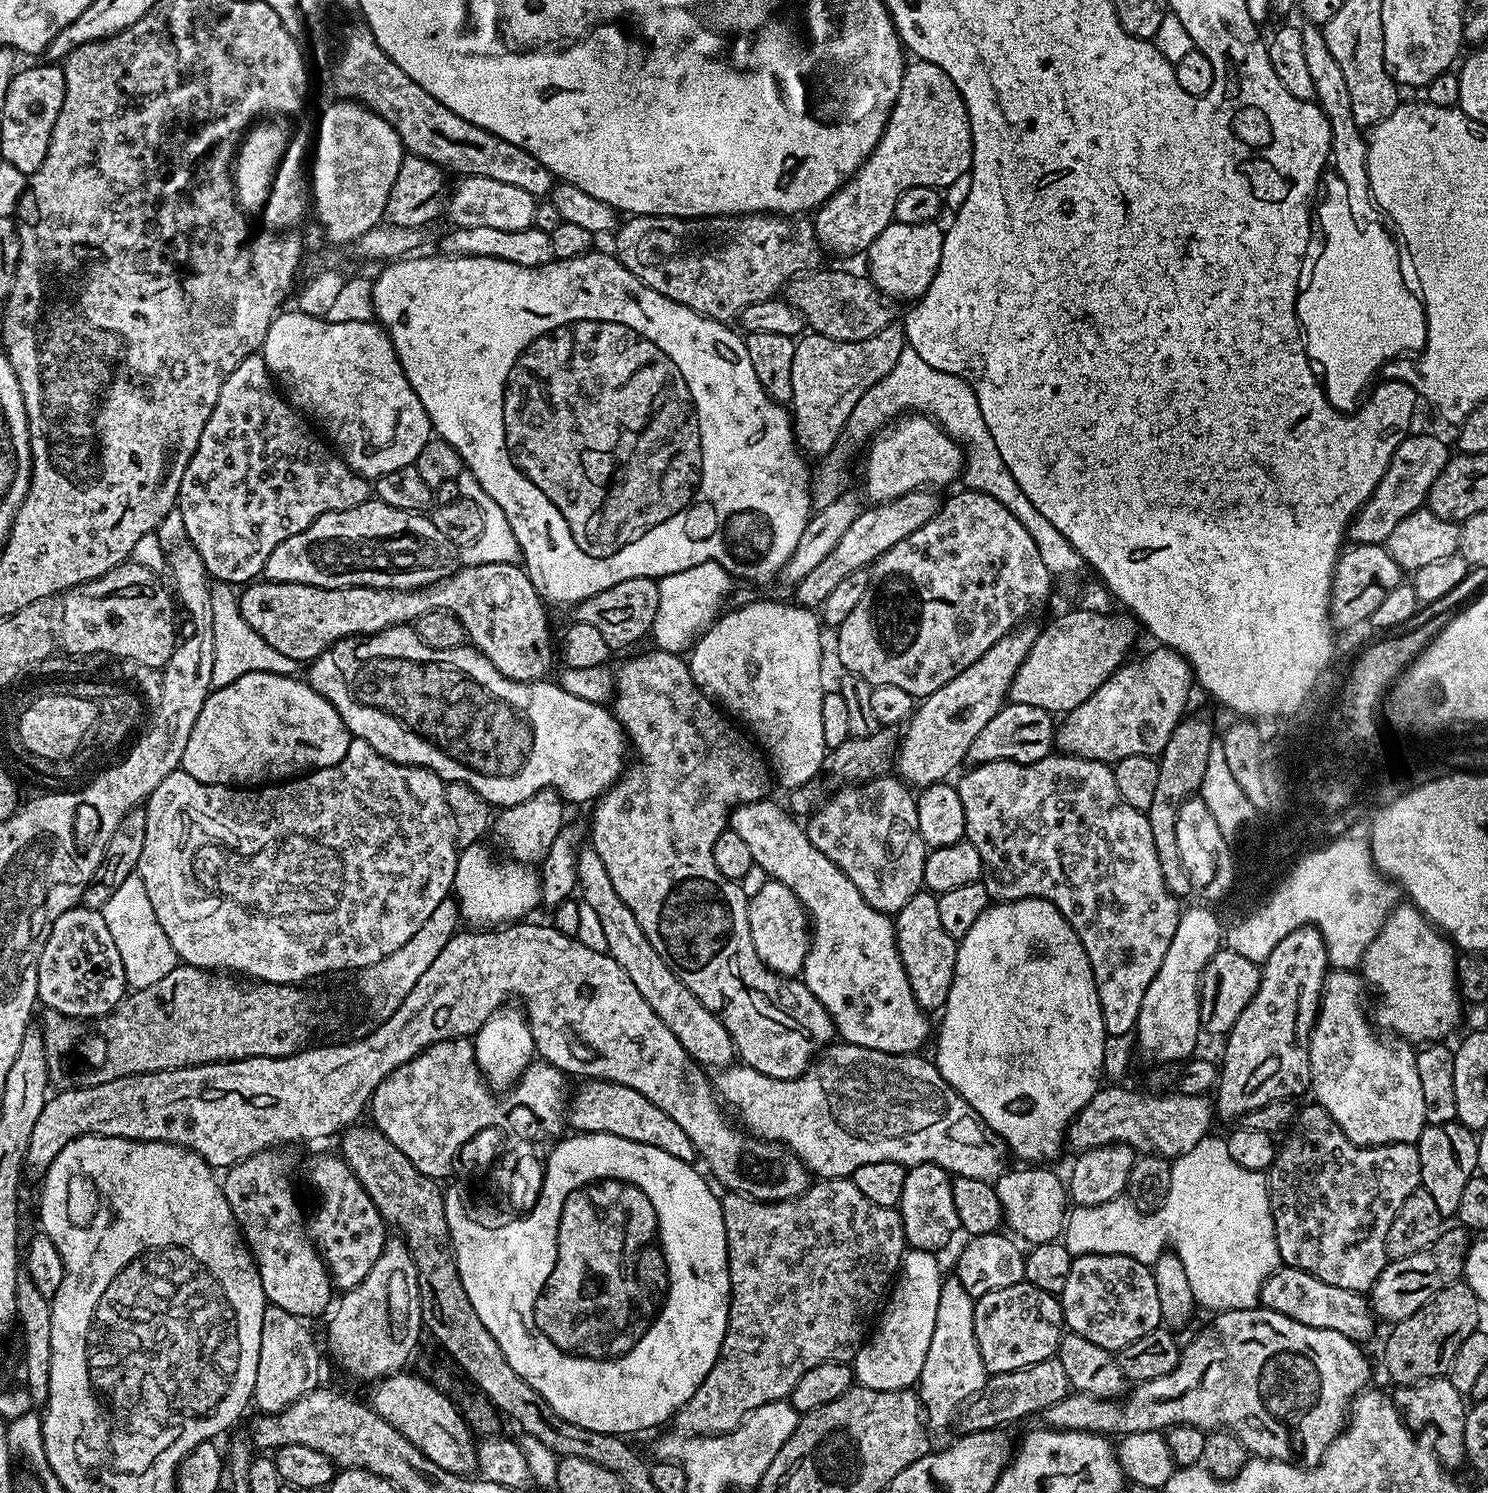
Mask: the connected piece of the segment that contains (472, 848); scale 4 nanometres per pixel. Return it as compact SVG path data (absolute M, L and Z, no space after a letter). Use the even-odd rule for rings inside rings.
M484 842L469 844L457 855L452 886L461 917L472 926L507 926L531 917L528 915L540 904L537 869L523 862L499 864L486 845Z

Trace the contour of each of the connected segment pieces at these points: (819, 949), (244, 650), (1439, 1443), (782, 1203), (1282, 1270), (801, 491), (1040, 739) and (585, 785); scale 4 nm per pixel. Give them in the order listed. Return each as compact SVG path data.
M771 798L742 804L732 809L730 830L745 840L753 865L790 889L808 914L810 939L803 984L822 1002L843 1043L899 1056L919 1053L934 1028L928 1025L929 1013L920 1009L910 990L896 949L893 917L875 912L858 886L812 845L805 825L780 808Z
M218 582L213 587L212 609L214 619L213 689L228 686L248 673L268 672L279 676L290 676L297 673L296 668L300 666L299 661L279 653L250 629L249 623L240 614L239 599L231 585Z
M1446 1378L1421 1380L1419 1384L1400 1386L1395 1389L1394 1403L1400 1409L1405 1424L1413 1430L1429 1428L1432 1431L1430 1447L1432 1453L1440 1459L1445 1469L1456 1470L1465 1463L1464 1439L1466 1438L1466 1400L1465 1393L1454 1390Z
M850 1178L817 1179L815 1182L809 1183L808 1189L801 1196L795 1196L792 1200L755 1200L749 1196L743 1196L740 1192L725 1191L720 1196L720 1205L728 1239L728 1273L730 1274L732 1299L728 1301L728 1325L726 1334L722 1338L718 1358L714 1362L710 1374L706 1374L702 1386L698 1386L698 1390L694 1390L690 1402L683 1404L674 1417L675 1431L690 1436L720 1436L723 1432L733 1432L751 1412L758 1410L758 1406L766 1406L775 1400L791 1397L798 1378L802 1378L802 1374L806 1374L806 1370L831 1360L851 1361L866 1339L864 1323L868 1319L871 1321L877 1315L882 1304L882 1297L889 1285L893 1283L900 1261L903 1260L906 1251L899 1211L896 1208L874 1206L874 1202L870 1202L870 1198L863 1196L862 1190L858 1190L858 1186L854 1186L854 1182Z
M1287 1266L1277 1268L1276 1273L1266 1278L1260 1291L1260 1304L1278 1314L1286 1314L1286 1318L1294 1318L1294 1322L1302 1322L1302 1326L1338 1330L1338 1334L1346 1334L1346 1338L1357 1342L1370 1339L1378 1325L1371 1303L1361 1293L1342 1290L1342 1286L1330 1286L1330 1282L1322 1282Z
M599 250L587 252L586 255L578 258L556 260L553 263L544 264L540 268L519 268L517 264L489 256L420 255L422 254L412 254L407 258L397 259L387 266L381 267L380 274L372 285L375 319L392 339L392 345L396 348L406 378L418 394L426 414L432 420L435 435L439 439L450 442L450 446L454 446L458 450L458 454L464 459L465 469L472 471L474 478L482 486L482 490L486 490L486 494L490 498L494 498L494 502L498 502L498 506L502 506L502 514L506 514L506 522L510 522L510 530L514 530L514 538L518 538L522 567L527 572L534 590L538 590L541 600L549 605L569 604L569 606L575 606L586 598L590 598L610 586L618 586L618 582L632 580L635 576L651 576L653 578L669 576L676 571L686 570L687 567L698 566L699 563L711 560L724 567L728 571L728 575L737 581L753 580L756 584L764 584L767 580L775 581L779 577L786 562L794 554L794 548L798 546L798 540L802 538L802 530L806 530L810 513L813 511L812 499L809 496L810 468L808 464L804 465L805 457L796 446L789 409L783 404L777 404L762 390L762 382L758 382L758 378L754 374L754 365L750 363L750 354L746 354L744 336L739 331L731 332L728 329L731 327L727 323L711 320L709 316L703 316L701 312L695 312L692 308L682 306L678 302L658 294L658 290L646 287L629 268L620 263L615 255L607 256L606 253L599 252Z
M1005 703L998 714L994 714L994 718L982 726L978 738L974 738L968 751L968 760L973 765L985 764L991 760L1015 760L1017 764L1033 764L1053 751L1056 730L1053 713L1038 706Z
M398 624L395 628L387 628L381 632L375 632L374 635L367 638L349 638L347 640L340 640L336 644L331 644L328 649L321 654L321 656L316 657L315 660L311 661L310 667L312 668L306 675L306 682L308 685L314 689L318 695L322 698L326 698L330 702L330 706L334 706L334 710L338 710L338 714L342 718L342 722L347 726L349 733L355 739L364 740L369 746L376 751L378 754L382 754L387 760L392 760L396 764L409 764L415 768L428 768L436 776L440 777L441 780L445 782L451 782L453 784L464 784L470 790L474 790L479 794L483 800L490 806L495 806L497 809L509 808L514 806L518 802L526 802L526 798L530 798L534 794L538 794L542 790L547 788L553 788L555 792L560 796L560 799L567 802L569 805L572 804L584 804L589 800L589 802L595 801L598 797L602 796L617 780L620 779L622 773L625 771L626 763L624 764L624 744L626 748L626 737L624 734L624 728L617 722L615 715L605 705L595 704L590 702L586 698L578 698L574 694L570 694L565 688L561 688L559 683L550 682L551 679L545 678L543 680L511 680L506 678L495 668L494 665L488 661L481 652L471 646L461 646L455 648L454 650L434 650L430 646L426 646L426 642L422 642L422 638L418 638L415 627L409 626L407 624Z

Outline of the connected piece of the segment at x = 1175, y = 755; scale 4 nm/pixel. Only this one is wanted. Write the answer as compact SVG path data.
M1191 716L1181 720L1174 734L1170 734L1170 742L1166 742L1160 752L1158 786L1154 789L1154 799L1151 800L1146 813L1150 822L1150 834L1154 834L1154 846L1158 850L1158 862L1162 866L1162 878L1178 898L1184 898L1184 895L1192 892L1190 878L1182 866L1182 857L1178 855L1178 810L1187 800L1193 799L1199 793L1206 778L1206 766L1210 766L1210 750L1214 743L1211 722Z

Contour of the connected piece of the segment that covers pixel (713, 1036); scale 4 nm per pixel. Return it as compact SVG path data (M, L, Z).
M591 846L581 847L577 851L576 887L582 903L591 906L594 914L598 914L598 922L606 933L608 955L614 958L614 962L618 962L618 966L622 966L622 970L626 970L626 978L630 978L638 994L642 994L642 998L650 1002L650 1010L654 1010L654 1014L658 1014L658 1018L662 1018L662 1022L670 1026L670 1034L674 1034L674 1038L682 1042L693 1060L705 1069L719 1070L729 1067L734 1060L730 1034L719 1018L710 1010L706 1010L706 1006L702 1006L702 1002L698 1002L698 998L694 998L694 994L686 990L686 986L682 986L670 966L662 962L658 950L650 946L646 934L642 934L642 926L638 926L638 918L634 918L626 902L618 898L618 890L614 890L614 885L610 883L610 874L606 874L602 858L598 858Z

